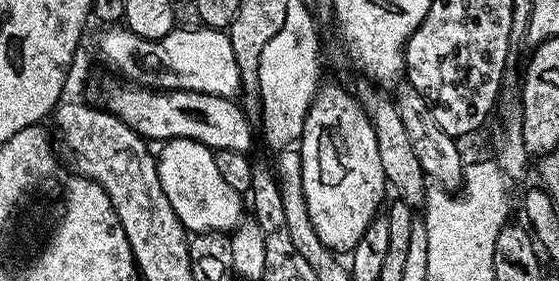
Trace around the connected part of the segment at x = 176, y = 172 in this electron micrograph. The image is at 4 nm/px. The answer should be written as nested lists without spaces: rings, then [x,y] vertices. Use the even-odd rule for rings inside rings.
[[[180,137],[162,142],[160,149],[163,150],[158,150],[157,164],[161,187],[184,229],[192,234],[230,234],[238,229],[245,217],[245,201],[217,172],[214,152],[193,139]]]

